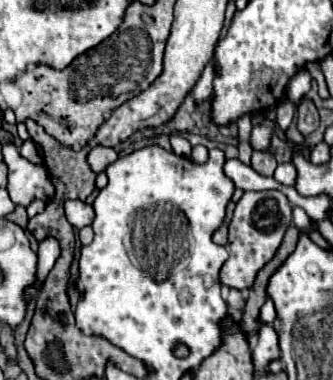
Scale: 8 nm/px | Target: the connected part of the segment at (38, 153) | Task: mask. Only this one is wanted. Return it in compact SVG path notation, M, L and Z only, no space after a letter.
M26 139L22 143L22 149L20 149L20 155L32 163L42 163L42 149L32 141L32 139Z

